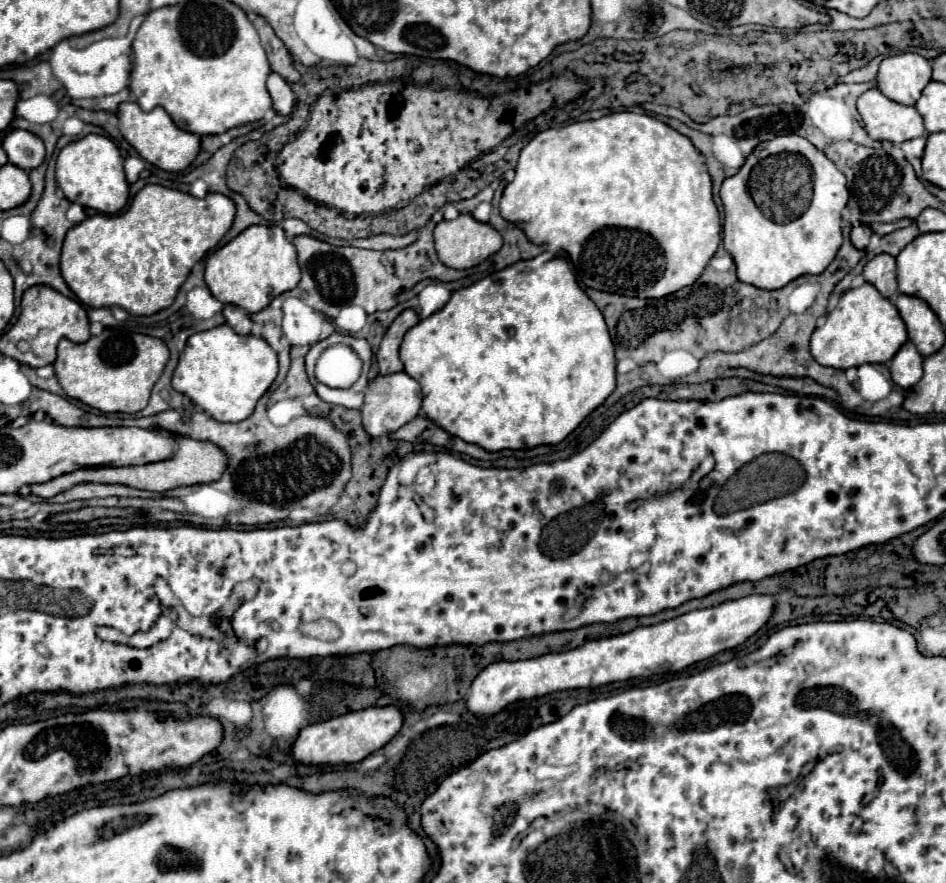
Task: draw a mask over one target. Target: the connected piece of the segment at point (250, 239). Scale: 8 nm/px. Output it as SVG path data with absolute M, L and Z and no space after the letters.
M252 225L208 255L204 279L212 295L222 303L238 305L250 315L258 313L268 307L274 297L298 285L300 265L296 247L280 225Z

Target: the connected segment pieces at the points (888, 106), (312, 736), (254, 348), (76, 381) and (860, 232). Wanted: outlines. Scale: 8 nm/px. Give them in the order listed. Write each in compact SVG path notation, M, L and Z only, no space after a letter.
M870 89L858 97L858 113L864 119L864 129L874 141L902 143L928 135L916 107L890 101L880 89Z
M396 705L348 711L328 721L304 727L292 747L292 755L300 763L314 763L314 765L316 763L332 763L332 765L358 763L370 753L384 747L400 731L402 723L404 723L404 715Z
M224 323L188 337L172 377L172 387L182 395L188 395L194 405L216 421L238 423L252 415L258 399L268 391L276 375L276 351L272 351L262 337L238 335Z
M104 331L86 343L62 339L58 343L58 359L54 361L56 377L68 397L78 399L104 413L136 413L148 405L150 393L162 375L170 353L162 339L140 333Z
M858 225L858 227L854 227L852 233L850 233L852 245L854 245L856 249L866 249L870 237L872 237L872 229L870 229L868 225Z

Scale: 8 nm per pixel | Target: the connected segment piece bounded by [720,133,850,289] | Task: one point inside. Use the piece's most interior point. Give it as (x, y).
(769, 255)

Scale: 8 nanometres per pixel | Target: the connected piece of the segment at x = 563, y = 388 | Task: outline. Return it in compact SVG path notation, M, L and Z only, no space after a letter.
M544 251L538 257L518 261L508 265L502 271L496 271L478 283L458 289L452 293L450 301L436 311L434 315L422 319L408 335L404 335L404 343L400 345L400 361L404 363L404 371L416 379L422 387L422 411L440 427L444 427L450 435L456 435L468 443L480 445L486 451L502 451L502 449L524 449L524 447L538 447L538 445L556 445L566 439L582 421L588 417L598 405L606 401L606 397L616 387L616 359L614 359L614 343L610 339L606 321L596 307L596 303L578 287L576 277L566 259L554 257L552 253Z

